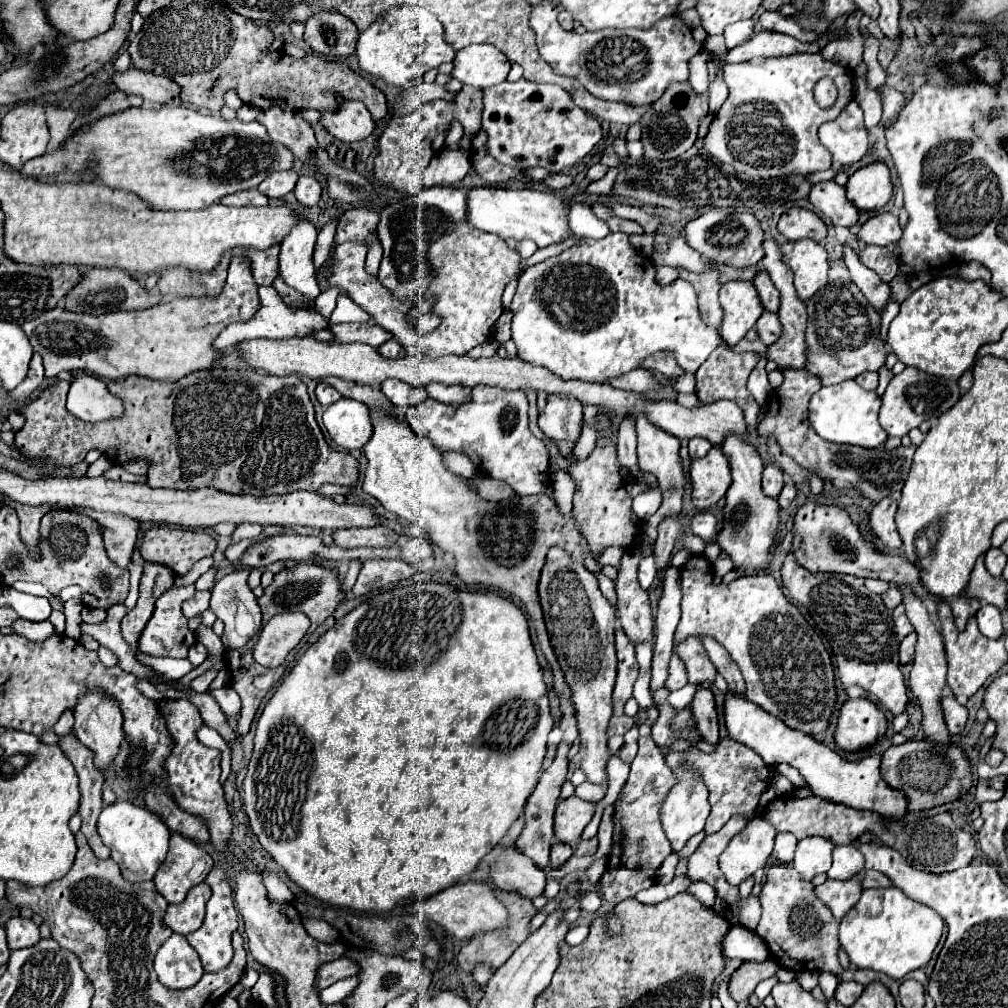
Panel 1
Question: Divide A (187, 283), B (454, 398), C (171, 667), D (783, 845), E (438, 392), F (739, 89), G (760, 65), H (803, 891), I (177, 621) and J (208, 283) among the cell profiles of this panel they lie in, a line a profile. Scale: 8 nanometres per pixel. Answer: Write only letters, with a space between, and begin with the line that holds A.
A J
B E
C
D
F G
H
I

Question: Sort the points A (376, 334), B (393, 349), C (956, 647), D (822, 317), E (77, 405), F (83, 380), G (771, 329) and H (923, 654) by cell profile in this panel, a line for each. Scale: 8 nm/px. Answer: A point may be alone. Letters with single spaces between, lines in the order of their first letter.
A
B
C
D
E F
G
H

